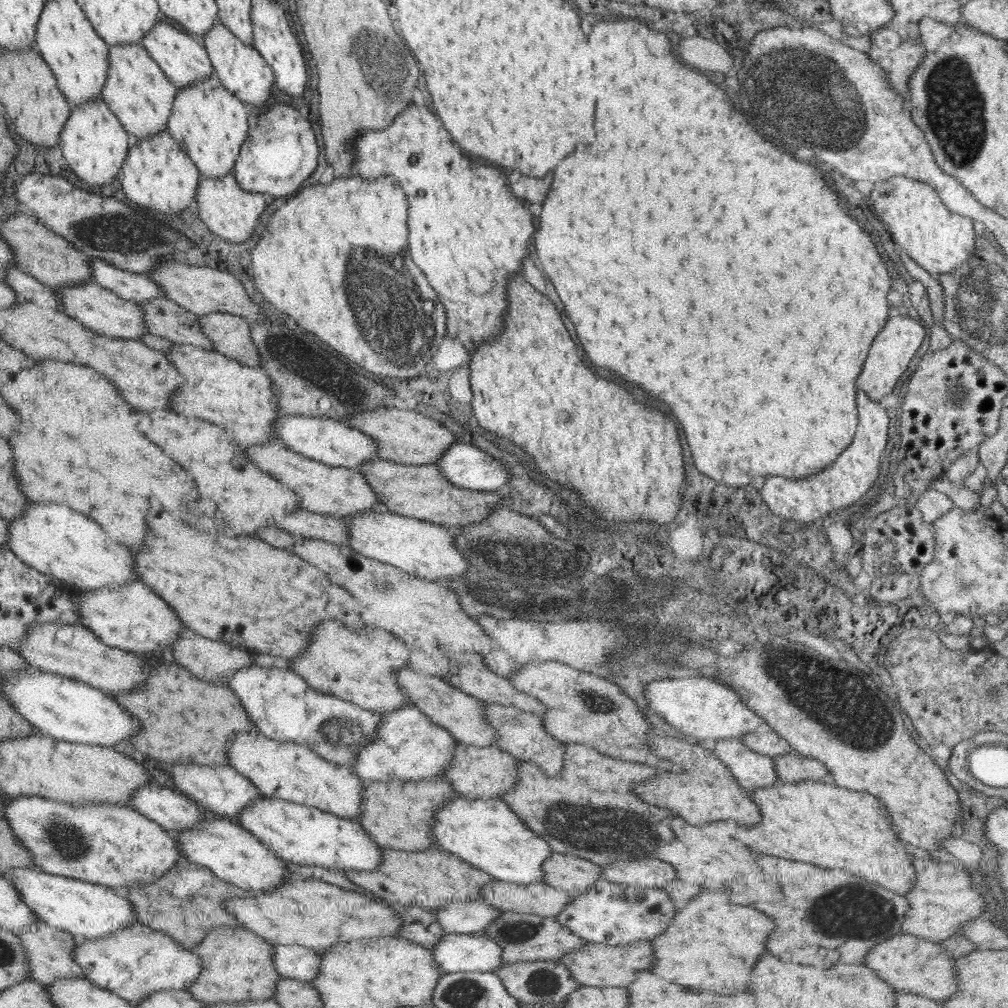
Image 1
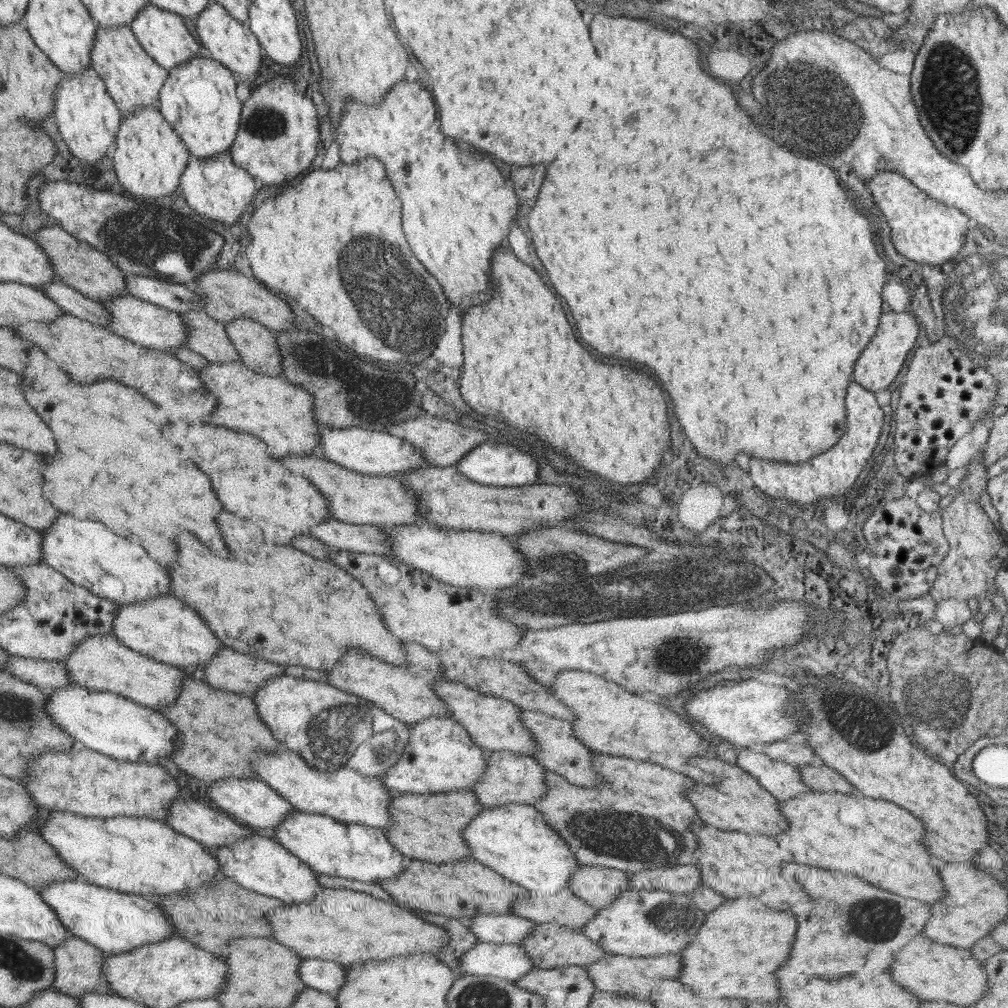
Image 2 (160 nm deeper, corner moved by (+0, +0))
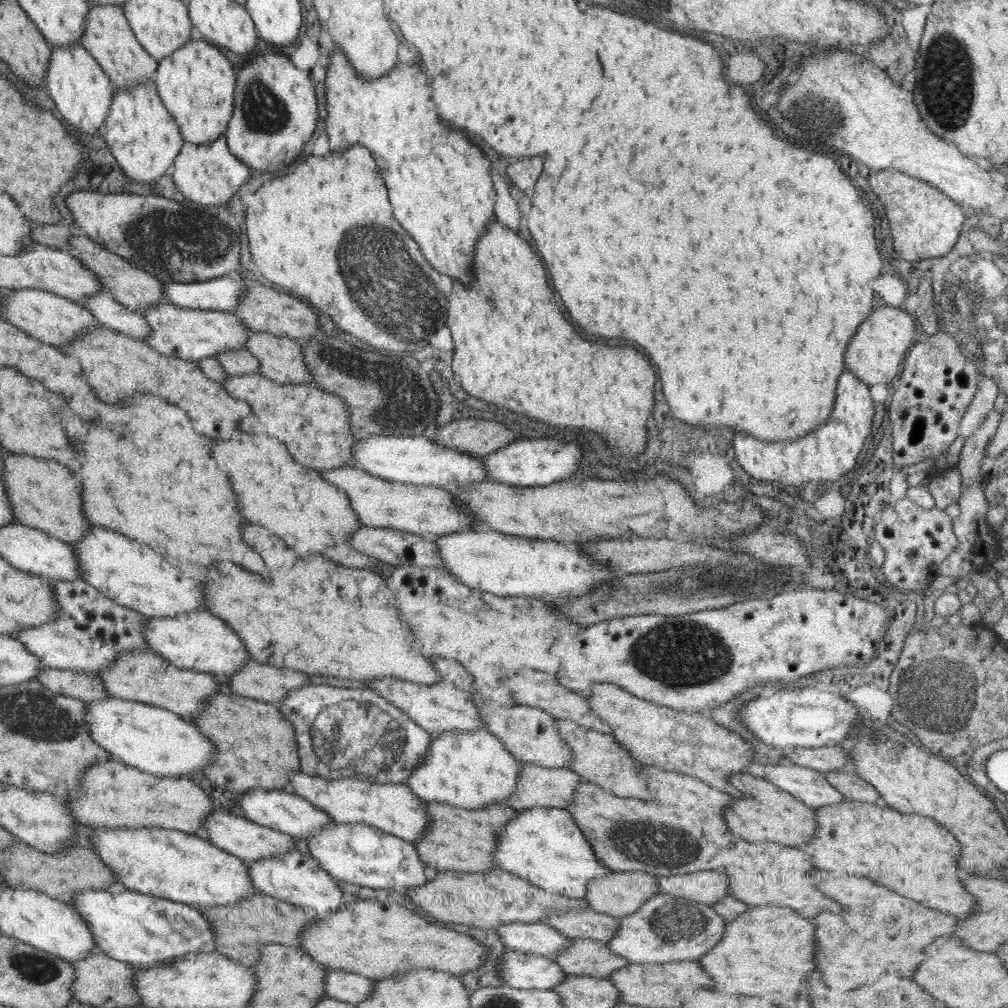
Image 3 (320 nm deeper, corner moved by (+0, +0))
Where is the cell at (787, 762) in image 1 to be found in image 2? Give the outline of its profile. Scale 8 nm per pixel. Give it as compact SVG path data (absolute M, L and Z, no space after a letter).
M823 763L809 764L808 766L799 766L804 782L814 791L837 791L837 792L851 792L859 794L854 785L848 784L847 780L838 772L834 771L828 765Z

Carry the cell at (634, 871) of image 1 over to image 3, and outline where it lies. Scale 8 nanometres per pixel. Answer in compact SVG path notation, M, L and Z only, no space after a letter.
M699 870L674 876L658 878L660 888L678 886L684 899L698 900L703 904L716 904L728 896L728 875L721 871Z

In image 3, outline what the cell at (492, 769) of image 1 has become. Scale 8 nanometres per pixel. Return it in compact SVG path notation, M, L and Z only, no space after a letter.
M526 762L513 796L503 804L517 811L534 807L564 809L573 802L576 789L583 781L584 778L566 767L546 768Z

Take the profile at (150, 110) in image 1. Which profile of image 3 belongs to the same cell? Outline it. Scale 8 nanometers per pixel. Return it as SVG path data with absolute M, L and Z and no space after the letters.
M90 4L88 16L85 18L85 29L79 43L101 64L114 89L142 84L154 79L157 73L158 60L138 42L125 17L124 7L113 4L102 6Z

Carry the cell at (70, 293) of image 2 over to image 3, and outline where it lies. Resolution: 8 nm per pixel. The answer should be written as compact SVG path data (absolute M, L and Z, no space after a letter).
M98 292L95 296L78 300L78 304L91 310L101 326L106 326L118 333L144 341L153 332L153 328L142 313L119 303L110 293Z

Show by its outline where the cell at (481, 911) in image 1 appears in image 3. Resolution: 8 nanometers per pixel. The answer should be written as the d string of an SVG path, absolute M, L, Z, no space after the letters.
M508 923L495 932L508 950L544 957L556 958L560 951L573 943L571 938L546 923Z

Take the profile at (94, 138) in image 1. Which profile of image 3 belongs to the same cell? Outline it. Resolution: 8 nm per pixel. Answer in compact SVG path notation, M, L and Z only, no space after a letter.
M80 43L65 47L54 47L49 58L46 74L48 94L58 106L60 114L68 124L78 128L84 134L102 133L109 106L113 100L114 86L109 76L102 70L101 64Z

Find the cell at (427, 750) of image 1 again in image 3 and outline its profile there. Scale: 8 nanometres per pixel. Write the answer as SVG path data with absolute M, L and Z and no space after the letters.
M484 728L474 732L449 730L433 738L425 760L415 768L415 772L410 778L407 778L404 784L408 785L410 790L413 790L413 793L424 801L445 802L454 807L476 810L485 808L489 804L503 804L506 798L513 796L521 770L523 770L523 763L488 729Z

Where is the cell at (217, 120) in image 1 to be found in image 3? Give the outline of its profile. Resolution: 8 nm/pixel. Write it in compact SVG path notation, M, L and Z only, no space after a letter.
M195 35L188 42L185 42L180 49L169 54L165 59L157 61L157 73L154 81L157 84L157 90L161 95L163 102L173 117L180 124L181 134L184 136L184 142L199 144L208 144L214 142L218 137L225 134L228 129L229 120L233 116L234 110L234 70L226 56L216 48L216 45L208 42L204 38Z

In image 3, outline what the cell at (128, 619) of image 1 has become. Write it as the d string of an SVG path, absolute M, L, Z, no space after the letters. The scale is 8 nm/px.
M206 609L164 618L149 617L145 639L150 650L169 659L174 666L226 678L236 674L249 660L245 642L224 620Z

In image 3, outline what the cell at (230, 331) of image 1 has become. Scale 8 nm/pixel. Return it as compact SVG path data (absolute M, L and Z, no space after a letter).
M252 332L245 346L260 361L262 376L284 385L312 384L313 374L305 361L304 344L297 339Z

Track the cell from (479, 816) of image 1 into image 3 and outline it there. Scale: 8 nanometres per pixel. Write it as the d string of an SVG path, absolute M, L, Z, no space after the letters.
M534 807L519 811L499 830L495 866L528 878L532 886L552 890L552 896L584 898L586 887L593 878L606 876L611 870L598 858L571 812L560 808Z

